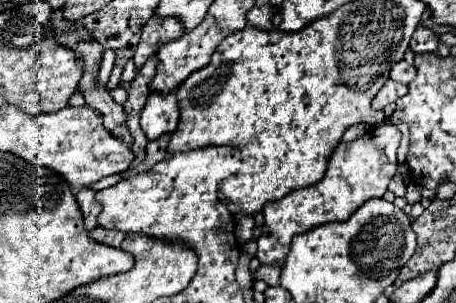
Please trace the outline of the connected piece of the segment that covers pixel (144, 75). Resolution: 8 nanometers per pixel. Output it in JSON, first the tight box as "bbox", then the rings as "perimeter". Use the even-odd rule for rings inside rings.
{"bbox":[125,53,157,115],"perimeter":[[[155,53],[145,61],[145,67],[141,67],[141,71],[135,75],[135,79],[129,83],[127,87],[127,101],[125,101],[125,111],[129,115],[137,115],[143,111],[143,105],[145,105],[145,99],[149,95],[149,83],[155,75],[155,67],[157,67],[157,57]]]}

